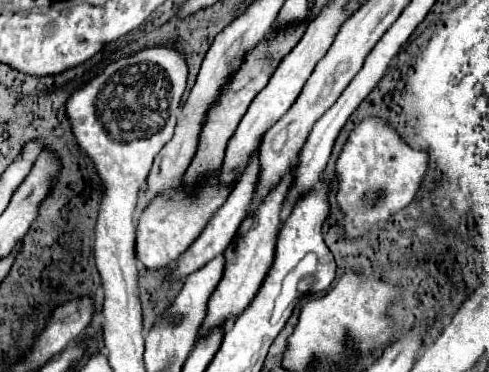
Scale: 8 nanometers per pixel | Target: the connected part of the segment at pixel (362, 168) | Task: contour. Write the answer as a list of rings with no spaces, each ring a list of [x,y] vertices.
[[[365,118],[351,134],[337,160],[337,202],[345,214],[343,226],[349,238],[361,236],[379,220],[405,208],[427,170],[427,154],[409,148],[381,118]]]

